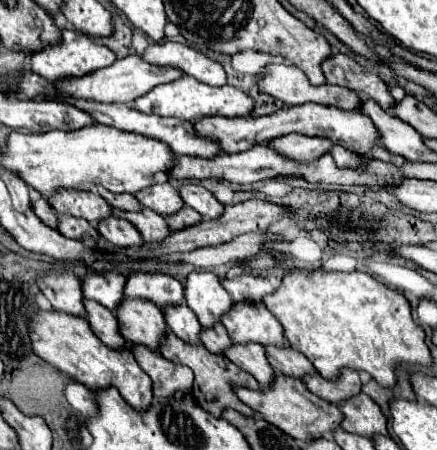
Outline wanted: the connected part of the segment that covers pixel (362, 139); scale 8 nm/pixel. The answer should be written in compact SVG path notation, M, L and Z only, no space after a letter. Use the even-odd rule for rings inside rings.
M320 104L288 106L270 116L240 116L240 118L208 116L194 126L196 132L200 132L202 136L208 136L212 140L218 138L220 146L224 146L228 154L250 150L252 146L256 146L256 142L262 144L264 140L280 138L292 132L300 132L306 136L320 134L324 138L332 138L332 142L340 142L340 146L344 146L346 150L356 150L356 154L366 154L366 156L370 156L372 146L384 146L380 142L380 132L376 130L376 126L372 126L372 120L366 114L360 114L360 110L336 110Z

